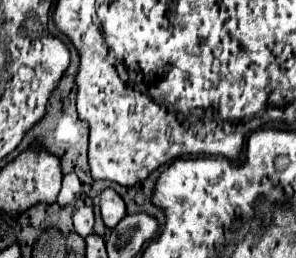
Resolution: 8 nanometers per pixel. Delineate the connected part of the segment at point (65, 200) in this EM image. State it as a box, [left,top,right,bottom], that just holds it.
[58,172,82,206]

